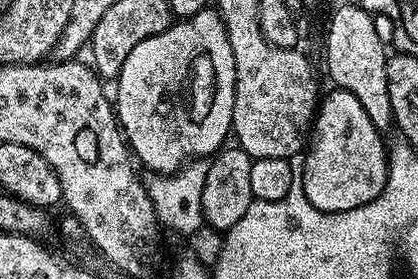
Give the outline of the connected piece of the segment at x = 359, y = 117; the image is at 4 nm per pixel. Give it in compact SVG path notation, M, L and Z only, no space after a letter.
M342 88L332 91L324 102L322 99L318 103L304 166L305 196L313 208L329 213L359 208L377 197L387 183L389 165L384 135L369 112L361 108L361 100Z

